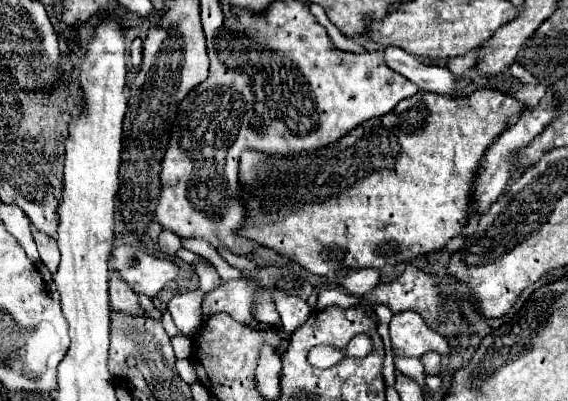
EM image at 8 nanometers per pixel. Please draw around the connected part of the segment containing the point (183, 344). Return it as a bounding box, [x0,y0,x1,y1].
[173,336,193,358]

